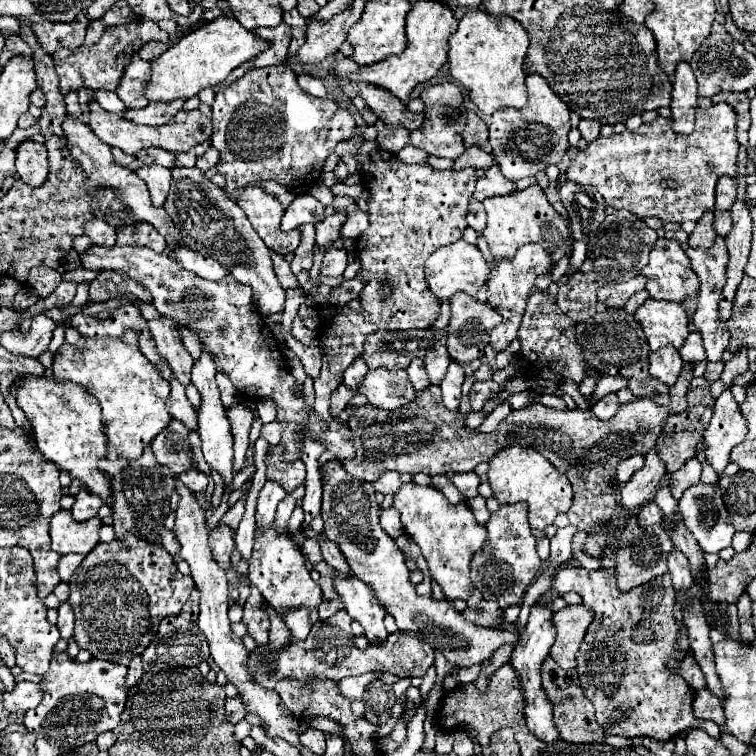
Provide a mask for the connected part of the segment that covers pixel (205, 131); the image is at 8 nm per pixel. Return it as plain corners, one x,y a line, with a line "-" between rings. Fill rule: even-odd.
96,101
88,103
86,109
88,109
88,113
86,113
84,119
92,127
96,137
100,141
104,141
106,145
118,147
118,149
122,149
124,153
130,153
130,155
140,151
140,149
146,149
146,147
160,147
160,149
166,149
166,151
172,151
172,153
186,153
192,147
196,147
198,143
208,141
210,135
212,135
212,121
208,117
204,117
199,110
180,111
176,115
176,121
170,121
168,125
152,127
152,125
136,125
132,121
122,119
120,115
112,115
112,113
100,109
100,105

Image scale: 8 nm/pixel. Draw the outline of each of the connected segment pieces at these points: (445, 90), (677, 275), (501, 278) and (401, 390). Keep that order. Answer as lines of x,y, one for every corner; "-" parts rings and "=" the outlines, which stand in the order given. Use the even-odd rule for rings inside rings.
438,83
438,85
424,89
420,97
426,103
426,109
424,109
426,121
420,129
410,133
410,143
418,149
424,149
428,155
456,159
458,155
464,153
462,131
464,131
464,125
466,125
466,107
464,107
460,87
454,85
454,83
444,83
444,85
=
676,239
656,241
642,275
648,279
646,291
652,299
686,301
700,289
700,279
692,271
690,259
=
530,243
530,245
520,247
516,257
512,257
510,261
504,259
494,269
490,269
490,275
488,275
488,281
486,281
488,303
492,303
492,307
502,315
502,323
496,325
496,329
490,335
490,345
496,351
504,351
516,339
516,331
518,331
522,315
524,315
526,299
528,299
530,291
534,289
534,281
544,271
550,271
550,267
552,267
550,255
538,243
=
384,367
368,371
364,383
360,385
360,393
368,397
372,407
388,411
396,411
418,397
404,369
388,371

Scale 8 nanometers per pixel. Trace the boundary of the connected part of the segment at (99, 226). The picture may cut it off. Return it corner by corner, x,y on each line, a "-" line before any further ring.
92,219
86,223
86,235
102,247
114,247
116,245
116,229
102,219

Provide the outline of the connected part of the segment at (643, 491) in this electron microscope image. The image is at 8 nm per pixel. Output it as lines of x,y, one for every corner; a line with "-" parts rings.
656,449
648,451
644,467
640,471
636,471
632,475
632,479
626,481
620,491
622,507
636,511
644,503
648,503
648,499
652,499
652,495
664,475
666,475
666,465
664,465
664,461
660,461
658,451

